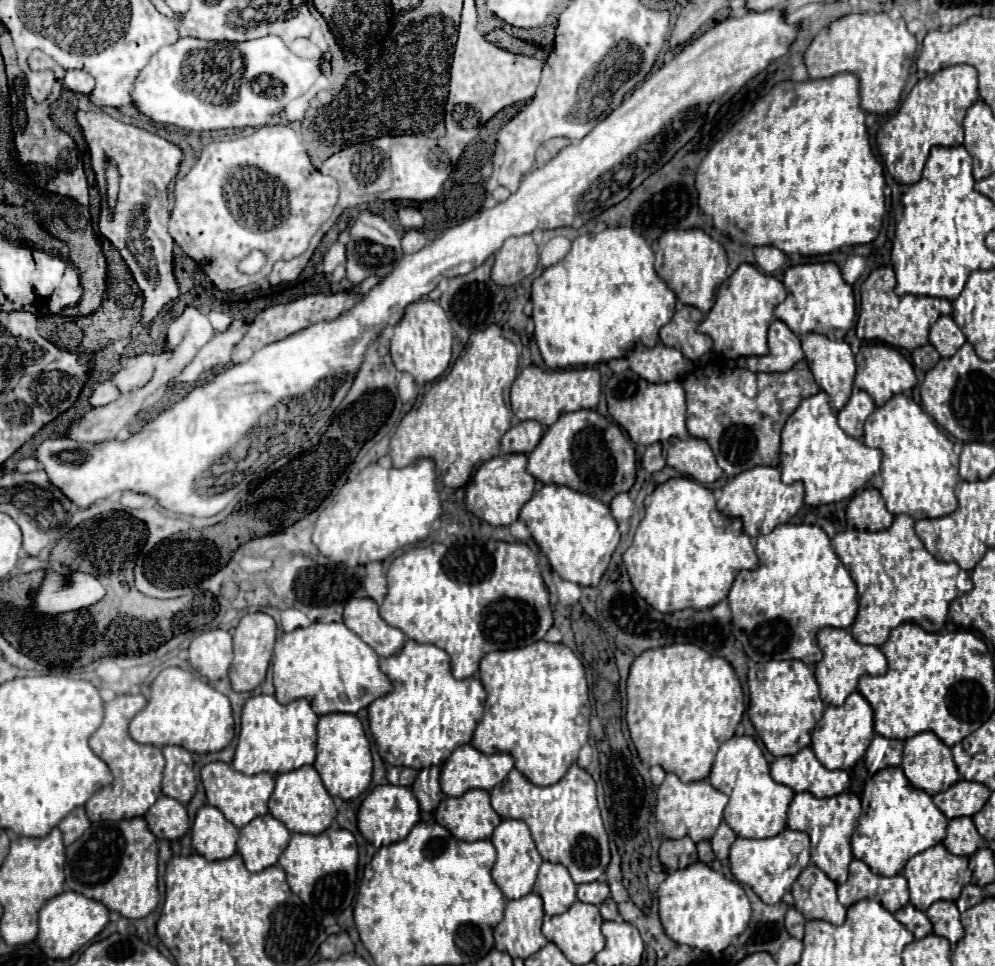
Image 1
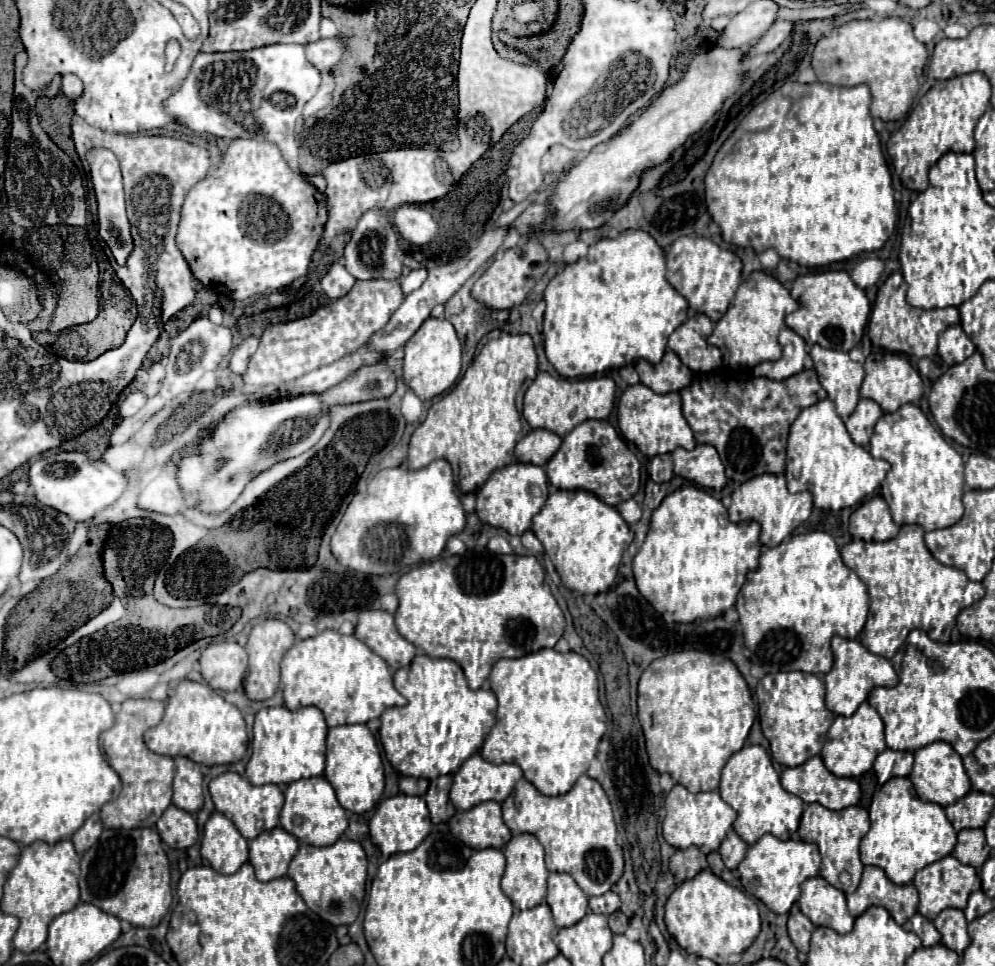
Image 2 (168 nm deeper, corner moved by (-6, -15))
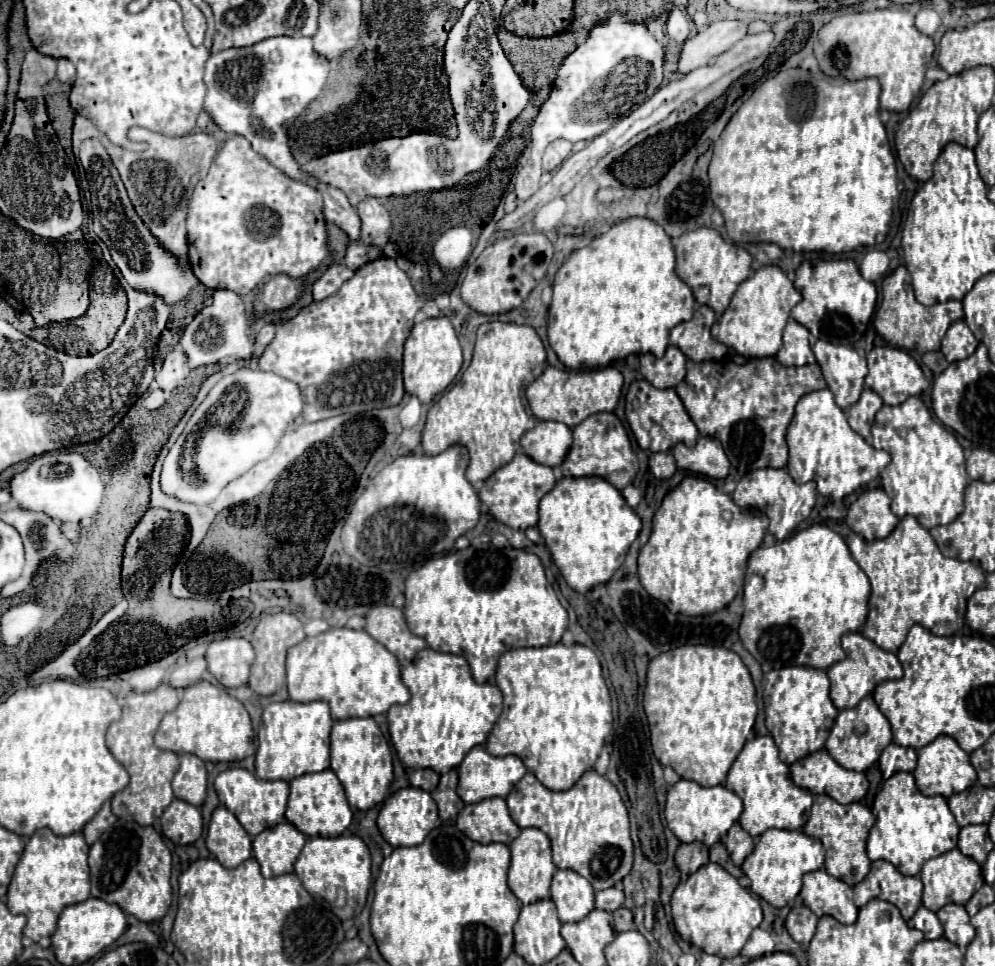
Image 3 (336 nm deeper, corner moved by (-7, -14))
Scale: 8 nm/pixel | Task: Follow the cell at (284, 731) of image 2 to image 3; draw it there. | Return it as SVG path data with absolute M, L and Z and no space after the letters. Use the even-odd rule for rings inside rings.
M274 702L264 708L262 726L258 730L256 776L262 780L290 782L298 776L322 772L330 766L330 708L326 702Z

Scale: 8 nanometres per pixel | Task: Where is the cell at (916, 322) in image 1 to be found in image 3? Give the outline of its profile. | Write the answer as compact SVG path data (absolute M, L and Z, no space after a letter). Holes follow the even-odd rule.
M898 266L892 274L888 274L882 282L882 304L874 314L874 328L876 332L892 346L904 350L916 350L920 354L940 350L940 342L948 330L948 326L964 316L960 300L948 300L944 304L922 306L916 302L910 284L910 272L906 266Z

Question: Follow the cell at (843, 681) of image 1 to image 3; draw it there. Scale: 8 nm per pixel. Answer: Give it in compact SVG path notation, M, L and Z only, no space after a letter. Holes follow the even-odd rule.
M858 632L844 634L842 636L842 648L846 652L846 658L836 662L832 668L828 668L828 678L832 684L830 686L830 698L838 710L856 708L858 702L864 696L868 696L880 682L902 678L902 666L900 666L896 654L878 648L874 642L870 642L862 634L858 634Z

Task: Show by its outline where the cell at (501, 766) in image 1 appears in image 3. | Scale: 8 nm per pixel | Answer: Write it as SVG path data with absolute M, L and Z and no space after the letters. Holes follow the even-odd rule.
M474 746L466 758L462 760L460 768L458 768L458 788L456 792L460 794L460 798L466 802L466 804L472 804L472 802L482 802L486 798L494 798L494 796L500 796L500 798L506 798L510 794L510 790L514 788L514 784L526 774L526 766L522 764L520 758L516 756L504 756L504 758L498 758L498 756L490 756L482 746Z

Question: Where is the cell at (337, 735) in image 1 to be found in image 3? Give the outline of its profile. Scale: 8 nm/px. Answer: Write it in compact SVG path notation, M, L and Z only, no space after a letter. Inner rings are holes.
M372 718L340 720L334 722L330 740L330 768L342 782L348 804L358 810L368 810L376 804L382 804L392 782L392 754L378 724Z

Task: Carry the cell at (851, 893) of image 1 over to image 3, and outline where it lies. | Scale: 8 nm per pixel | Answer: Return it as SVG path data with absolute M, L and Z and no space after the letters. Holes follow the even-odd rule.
M876 860L868 876L854 886L854 906L862 908L872 898L892 902L902 918L910 920L922 904L922 882L918 876L902 876L886 860Z

